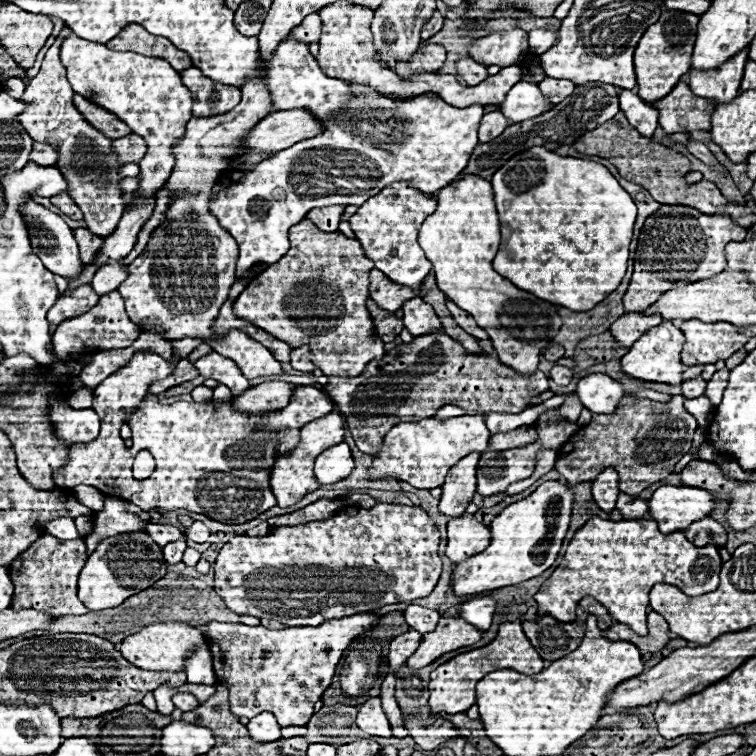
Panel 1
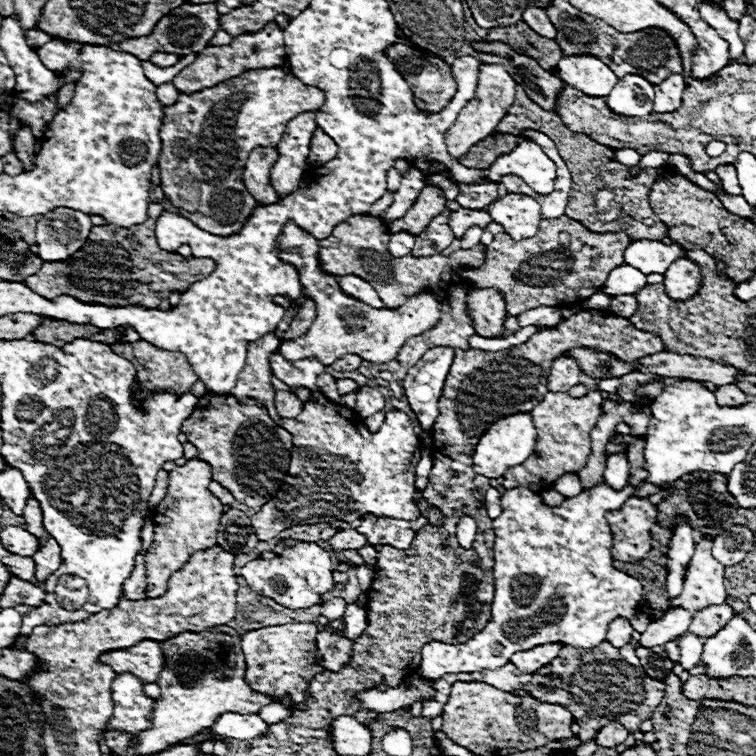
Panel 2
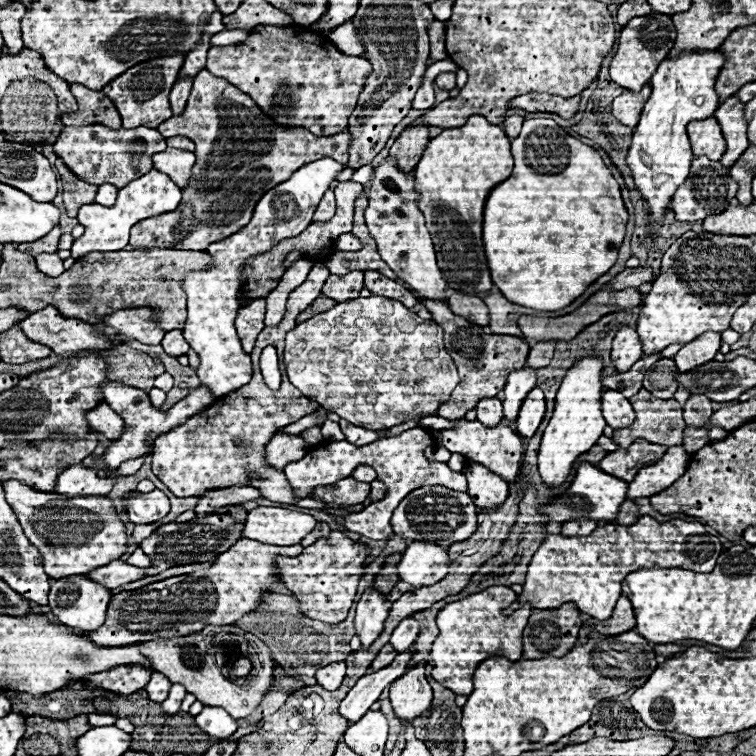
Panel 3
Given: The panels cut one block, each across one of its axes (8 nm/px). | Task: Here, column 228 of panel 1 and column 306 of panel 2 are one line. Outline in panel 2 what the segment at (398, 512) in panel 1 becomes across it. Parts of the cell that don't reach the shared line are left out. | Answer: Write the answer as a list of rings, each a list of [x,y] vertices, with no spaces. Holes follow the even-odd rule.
[[[296,542],[292,546],[286,546],[284,552],[272,560],[256,558],[256,560],[248,562],[244,568],[238,568],[238,576],[242,576],[256,594],[272,598],[274,602],[278,602],[290,610],[310,608],[310,606],[322,602],[322,596],[326,592],[342,590],[344,584],[336,584],[332,578],[332,572],[334,572],[334,568],[332,568],[330,552],[322,550],[314,542]]]

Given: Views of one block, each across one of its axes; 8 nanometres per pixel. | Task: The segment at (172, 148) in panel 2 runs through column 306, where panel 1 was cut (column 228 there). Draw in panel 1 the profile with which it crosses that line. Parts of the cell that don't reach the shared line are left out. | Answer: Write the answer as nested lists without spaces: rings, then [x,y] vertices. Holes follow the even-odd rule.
[[[188,68],[182,72],[182,82],[194,96],[192,114],[194,116],[216,116],[232,110],[240,102],[240,90],[234,86],[216,84],[202,76],[198,68]]]

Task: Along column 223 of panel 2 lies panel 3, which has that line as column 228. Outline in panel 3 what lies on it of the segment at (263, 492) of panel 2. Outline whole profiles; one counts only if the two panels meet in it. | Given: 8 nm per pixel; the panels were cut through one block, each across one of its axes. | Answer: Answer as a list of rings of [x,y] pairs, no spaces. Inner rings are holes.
[[[314,264],[310,270],[306,282],[290,292],[286,314],[282,322],[274,328],[264,328],[258,338],[256,346],[252,350],[252,364],[254,364],[254,376],[252,380],[242,386],[240,390],[234,390],[232,394],[226,394],[224,398],[218,398],[212,406],[202,410],[200,414],[188,418],[184,424],[174,426],[172,430],[160,434],[154,440],[152,450],[152,472],[172,490],[172,494],[180,498],[198,496],[204,490],[210,488],[226,488],[232,484],[248,484],[254,488],[260,488],[262,496],[280,502],[280,504],[294,504],[300,496],[294,496],[292,490],[288,490],[288,480],[278,470],[264,470],[264,446],[270,442],[270,438],[284,426],[300,420],[302,416],[318,410],[320,406],[312,402],[310,398],[302,396],[290,382],[288,376],[282,374],[282,386],[278,390],[270,390],[260,374],[260,352],[266,346],[274,346],[278,350],[278,356],[282,360],[284,352],[284,338],[292,326],[296,326],[296,314],[300,310],[308,308],[308,302],[312,298],[318,298],[322,292],[322,286],[328,278],[328,270],[324,264]],[[246,472],[256,472],[258,478],[250,480]]]

